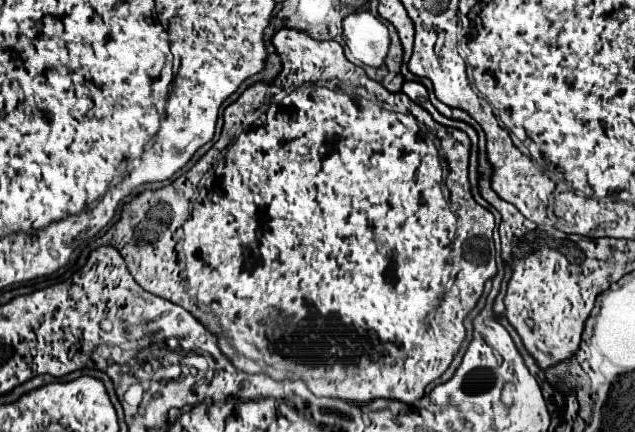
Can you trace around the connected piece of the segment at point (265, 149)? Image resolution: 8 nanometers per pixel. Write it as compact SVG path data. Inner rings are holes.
M290 28L278 30L272 36L272 42L282 60L280 74L274 78L272 84L258 82L258 84L252 84L250 88L246 88L244 94L238 98L240 104L230 104L228 110L252 110L252 106L256 106L256 102L258 102L258 96L254 100L254 90L256 90L256 94L264 96L264 92L268 92L272 86L280 88L284 84L284 86L296 86L296 88L274 90L272 96L268 96L268 100L264 100L264 104L260 104L260 112L248 112L248 116L244 116L244 124L240 124L240 128L236 128L236 136L232 136L232 144L228 144L228 148L224 148L224 152L220 152L220 160L216 160L216 164L212 164L212 170L216 172L216 176L206 176L206 174L212 174L206 170L206 168L210 168L210 158L206 156L208 162L206 160L198 162L190 172L176 178L168 186L154 190L154 192L142 192L140 196L144 196L144 198L140 202L132 200L124 206L120 220L102 236L102 244L110 244L122 254L122 232L124 232L124 228L132 228L132 224L134 224L134 234L124 238L124 260L126 260L128 270L134 276L134 280L144 290L152 290L156 296L166 298L166 300L186 308L188 312L192 312L192 316L196 320L200 320L212 334L216 334L220 350L224 350L226 358L238 370L242 370L246 374L268 374L276 380L304 380L316 396L330 396L330 398L354 400L354 402L370 402L376 398L388 398L388 400L402 400L402 402L412 404L424 396L424 388L430 382L438 380L446 372L446 368L450 366L454 356L458 354L462 342L466 340L466 328L452 330L454 328L452 324L464 324L462 320L466 320L466 316L478 304L478 300L452 300L452 288L446 292L446 288L450 284L454 284L456 274L459 271L464 272L464 256L468 256L466 242L460 238L460 196L456 196L456 188L470 188L470 180L468 180L470 138L458 128L448 128L448 126L438 124L425 109L414 104L402 92L388 92L380 82L368 78L364 68L354 66L350 60L346 60L344 48L336 42L308 42L308 36L304 32L290 30ZM332 78L340 78L342 82L352 82L352 86L366 86L368 90L376 92L390 106L384 105L382 108L380 102L358 98L358 96L346 94L342 90L330 90L326 86L314 84L318 80L332 80ZM420 125L436 132L436 136L442 140L440 148L438 148L438 140L424 140L426 132ZM440 150L450 166L450 174L446 180L444 170L447 169L440 156Z

